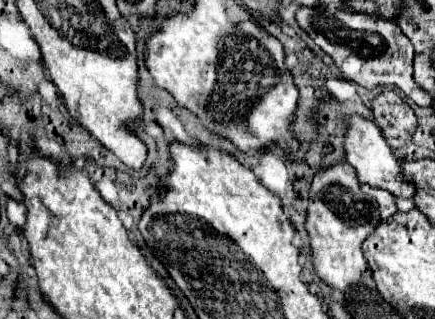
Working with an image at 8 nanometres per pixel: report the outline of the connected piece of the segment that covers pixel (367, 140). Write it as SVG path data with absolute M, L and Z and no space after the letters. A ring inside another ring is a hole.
M347 116L347 132L343 138L343 148L345 148L345 160L355 168L361 184L389 190L399 198L411 198L415 194L415 186L403 180L401 176L399 158L391 152L385 138L381 136L381 130L373 122L365 120L363 116Z

